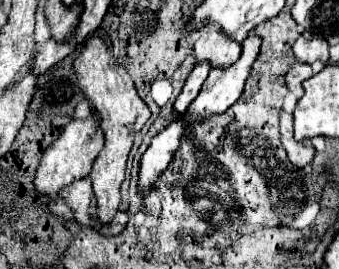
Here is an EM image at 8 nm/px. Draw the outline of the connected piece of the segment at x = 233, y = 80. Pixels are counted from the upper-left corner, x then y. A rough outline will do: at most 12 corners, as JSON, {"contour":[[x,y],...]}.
{"contour":[[257,31],[231,67],[211,69],[189,107],[195,117],[223,113],[241,97],[261,49]]}

